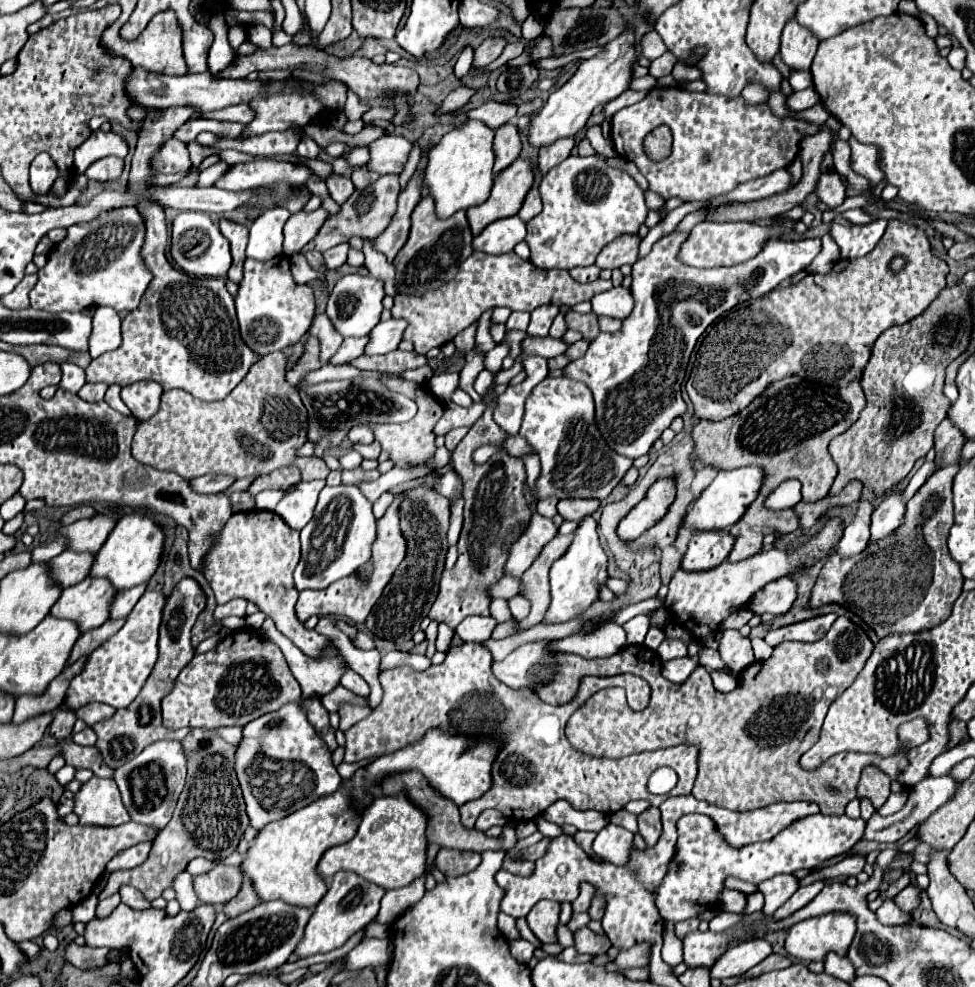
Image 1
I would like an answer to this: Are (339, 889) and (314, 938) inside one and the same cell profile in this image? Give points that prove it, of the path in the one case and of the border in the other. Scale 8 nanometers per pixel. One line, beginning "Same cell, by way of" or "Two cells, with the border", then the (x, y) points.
Same cell, by way of (328, 913)

